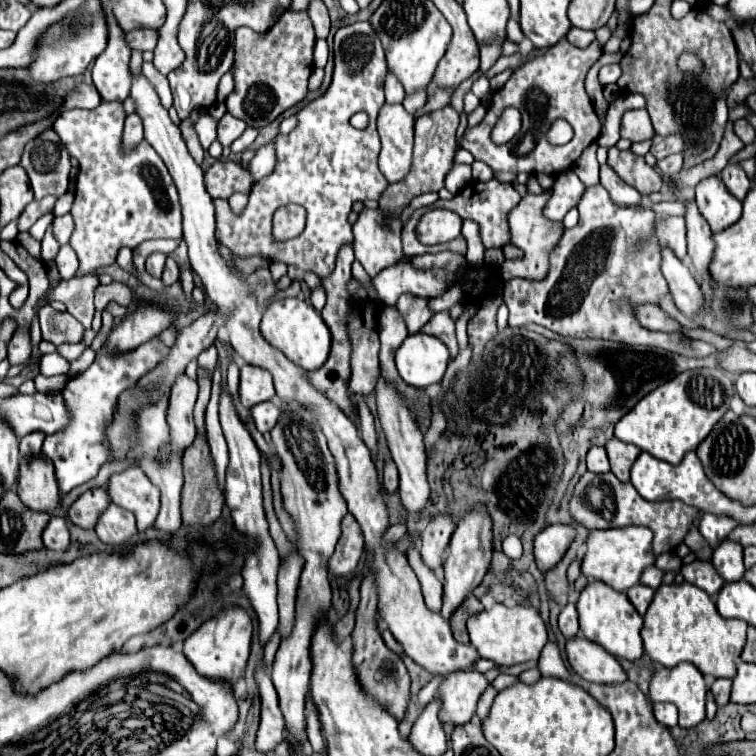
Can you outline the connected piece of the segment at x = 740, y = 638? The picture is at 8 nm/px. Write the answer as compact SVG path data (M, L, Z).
M689 582L659 586L655 590L655 600L643 618L645 624L641 628L641 638L645 654L651 658L651 662L659 662L663 666L691 662L703 674L713 678L735 676L735 662L745 646L747 622L721 618L715 602L697 586Z

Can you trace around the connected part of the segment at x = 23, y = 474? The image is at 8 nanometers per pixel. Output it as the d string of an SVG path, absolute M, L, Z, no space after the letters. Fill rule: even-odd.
M43 454L23 456L19 462L17 494L27 508L53 514L61 498L59 498L59 486L51 468L51 460L47 460Z

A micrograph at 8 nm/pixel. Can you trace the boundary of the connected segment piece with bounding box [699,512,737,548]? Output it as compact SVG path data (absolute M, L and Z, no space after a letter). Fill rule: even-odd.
M705 512L701 516L701 524L699 524L699 532L703 534L703 538L709 542L711 548L715 548L733 528L735 528L735 520L731 520L729 516L715 516Z

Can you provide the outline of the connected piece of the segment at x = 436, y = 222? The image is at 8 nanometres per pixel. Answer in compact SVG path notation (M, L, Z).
M429 210L419 220L415 234L423 244L439 244L457 238L461 232L461 218L451 210Z

